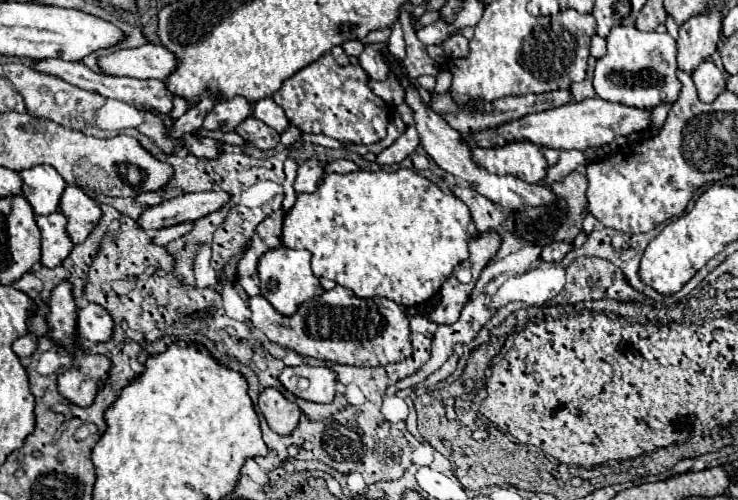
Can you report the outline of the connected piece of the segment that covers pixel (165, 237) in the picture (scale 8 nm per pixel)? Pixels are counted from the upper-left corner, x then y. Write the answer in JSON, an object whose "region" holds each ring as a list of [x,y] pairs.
{"region":[[[184,222],[184,224],[176,224],[176,226],[172,226],[172,228],[160,228],[154,236],[152,236],[152,244],[156,244],[156,246],[166,246],[168,242],[172,242],[172,240],[176,240],[176,238],[180,238],[182,234],[186,234],[188,230],[192,228],[192,222]]]}

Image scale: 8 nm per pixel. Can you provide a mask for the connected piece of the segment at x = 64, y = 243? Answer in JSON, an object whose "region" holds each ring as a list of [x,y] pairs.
{"region":[[[54,212],[48,216],[36,216],[36,224],[42,234],[40,264],[46,268],[56,268],[74,246],[66,232],[66,218],[60,212]]]}

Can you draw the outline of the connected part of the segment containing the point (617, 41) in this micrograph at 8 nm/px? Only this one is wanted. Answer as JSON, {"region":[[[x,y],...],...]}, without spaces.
{"region":[[[616,26],[608,36],[608,52],[594,68],[594,90],[602,100],[634,108],[656,108],[670,104],[680,94],[676,78],[676,42],[670,34],[640,32],[636,26]]]}

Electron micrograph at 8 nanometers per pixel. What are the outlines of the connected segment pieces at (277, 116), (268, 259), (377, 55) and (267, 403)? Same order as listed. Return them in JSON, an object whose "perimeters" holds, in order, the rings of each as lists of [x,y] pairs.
{"perimeters":[[[[262,98],[262,100],[258,100],[258,102],[254,104],[254,110],[252,110],[250,116],[262,120],[264,124],[272,126],[272,128],[274,128],[276,132],[280,132],[280,134],[286,132],[288,126],[290,126],[284,110],[282,110],[272,98]]],[[[286,246],[268,250],[258,260],[258,278],[260,278],[260,294],[282,314],[292,316],[300,304],[310,300],[312,296],[320,296],[322,286],[310,268],[310,252],[308,250],[292,250]]],[[[366,44],[364,52],[360,54],[360,66],[366,70],[366,74],[374,80],[386,80],[388,78],[388,64],[382,58],[384,44]]],[[[266,388],[260,398],[258,398],[258,408],[262,412],[262,416],[266,418],[268,426],[272,432],[280,434],[280,436],[288,436],[294,432],[294,428],[298,426],[298,420],[302,416],[300,408],[286,400],[278,390],[274,388]]]]}

